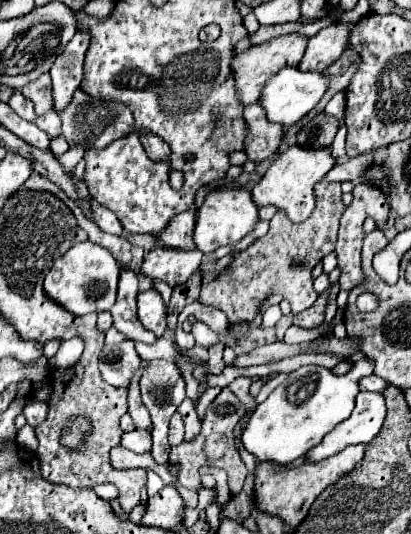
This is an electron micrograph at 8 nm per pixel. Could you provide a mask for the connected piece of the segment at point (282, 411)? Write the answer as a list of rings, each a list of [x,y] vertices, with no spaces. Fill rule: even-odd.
[[[372,360],[354,362],[354,366],[344,376],[336,376],[330,368],[322,368],[322,366],[302,366],[302,368],[294,370],[294,372],[290,372],[288,378],[262,404],[258,404],[256,412],[248,420],[248,424],[246,424],[244,432],[242,432],[244,448],[248,452],[252,452],[258,460],[272,460],[272,462],[278,462],[278,464],[290,464],[290,462],[306,456],[310,448],[320,444],[320,440],[328,432],[332,432],[342,420],[346,420],[352,414],[356,396],[360,392],[360,378],[370,376],[372,372],[374,372],[374,362]],[[308,390],[312,390],[312,396],[308,396],[300,404],[300,392],[308,392]]]

